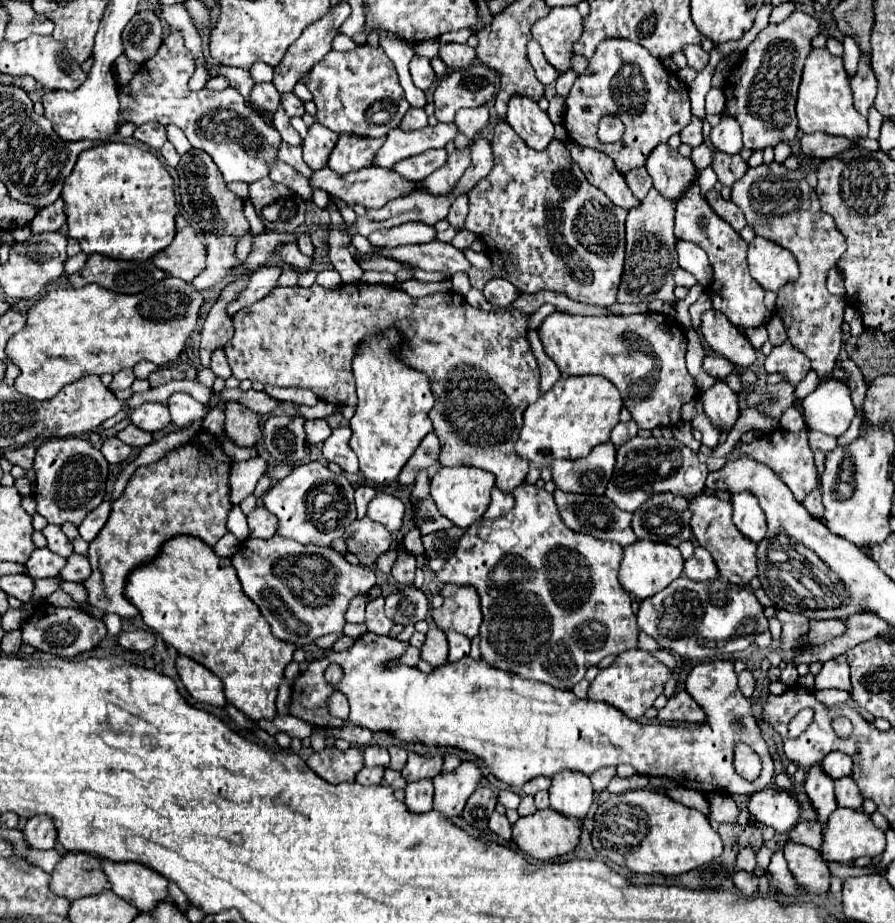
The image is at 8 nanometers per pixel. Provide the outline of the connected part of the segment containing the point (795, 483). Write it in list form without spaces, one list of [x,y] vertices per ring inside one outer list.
[[[777,429],[769,435],[757,437],[751,443],[739,441],[735,445],[733,455],[739,455],[739,453],[747,453],[749,457],[753,457],[757,461],[767,463],[789,485],[789,489],[793,491],[797,501],[803,501],[805,495],[817,487],[817,467],[815,467],[815,461],[813,461],[813,451],[811,451],[809,441],[807,441],[807,431],[791,433],[791,431],[785,431],[785,429]]]

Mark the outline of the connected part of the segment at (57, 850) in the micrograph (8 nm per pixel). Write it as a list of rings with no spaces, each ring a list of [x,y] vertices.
[[[29,845],[29,847],[25,849],[25,853],[23,853],[23,859],[51,873],[53,867],[57,865],[57,861],[59,861],[65,853],[67,853],[67,851],[61,849],[61,847],[53,847],[53,849],[35,849],[35,847]]]

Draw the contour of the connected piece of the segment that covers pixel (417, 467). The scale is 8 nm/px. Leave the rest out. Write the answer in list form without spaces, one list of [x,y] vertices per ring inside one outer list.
[[[431,431],[423,441],[421,445],[417,447],[417,451],[413,453],[413,457],[407,461],[407,465],[403,467],[401,475],[399,475],[399,483],[403,485],[413,485],[415,483],[415,477],[419,471],[423,469],[429,469],[433,463],[437,463],[439,459],[439,437],[435,431]]]

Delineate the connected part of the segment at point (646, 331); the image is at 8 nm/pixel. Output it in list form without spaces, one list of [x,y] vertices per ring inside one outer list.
[[[555,311],[541,323],[539,337],[563,375],[603,375],[613,381],[641,429],[677,425],[681,405],[699,395],[685,367],[687,339],[673,317],[651,311],[625,317],[583,317]]]

